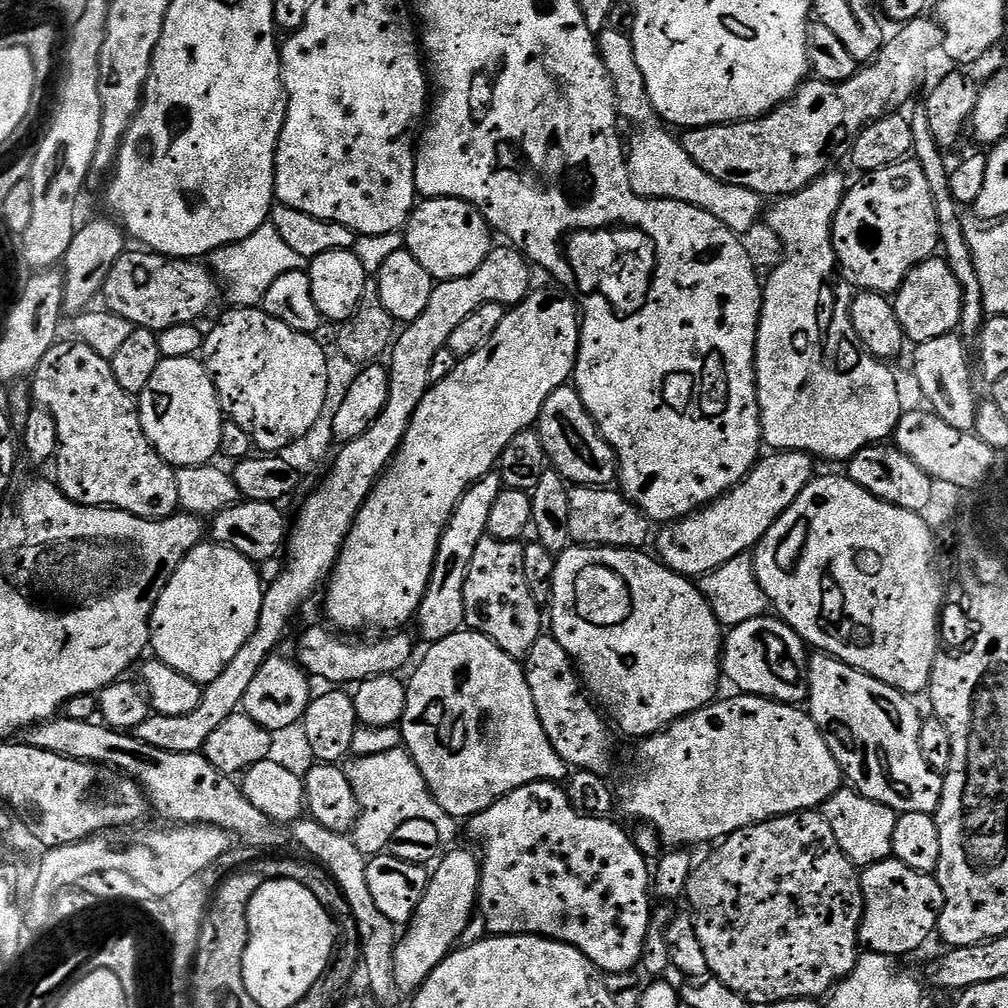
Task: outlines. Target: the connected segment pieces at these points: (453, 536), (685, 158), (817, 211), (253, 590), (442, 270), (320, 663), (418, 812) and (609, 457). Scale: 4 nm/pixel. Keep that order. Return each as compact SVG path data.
M489 474L476 480L466 490L466 494L462 494L454 514L444 528L442 538L438 542L438 554L434 558L428 589L422 598L418 613L420 632L428 639L429 645L437 644L440 640L457 635L465 627L466 574L470 570L474 550L478 550L478 542L482 542L482 538L488 535L490 510L494 507L494 502L501 490L499 475Z
M659 127L644 128L633 138L632 144L630 140L626 159L634 194L653 200L677 200L698 206L714 214L718 222L737 234L761 223L766 208L765 197L759 196L754 190L746 190L746 186L730 186L730 182L718 182L718 178L710 178L710 174L706 174L706 170L702 170L702 166L698 166L690 154L686 154L683 143L677 137L675 140L667 127Z
M833 170L820 179L815 180L810 186L806 186L800 192L792 196L777 199L776 204L767 209L766 223L778 236L783 248L783 260L776 268L771 269L772 276L762 288L762 303L760 305L760 329L756 335L756 393L760 403L760 431L762 440L769 449L783 450L785 452L806 452L813 458L821 456L824 460L841 460L847 462L852 459L858 450L869 448L872 444L887 441L893 435L902 415L900 408L900 388L896 385L896 376L887 368L889 366L883 359L876 359L864 347L855 332L854 323L851 322L851 306L854 292L847 283L839 279L832 280L832 271L837 271L836 255L832 249L832 219L838 214L838 206L844 201L846 183L839 176L839 171Z
M201 542L197 548L190 550L182 566L174 570L166 590L162 590L152 611L150 648L155 659L178 670L178 674L190 678L198 685L206 686L214 682L218 674L222 674L222 670L230 666L234 654L238 654L238 650L246 646L250 634L254 634L258 626L265 585L260 584L260 576L256 571L257 565L238 554L238 550L230 550L215 542Z
M441 196L438 200L421 199L412 209L407 224L402 229L404 248L432 276L433 281L466 278L486 262L494 247L493 229L488 227L483 214L464 200L451 200Z
M327 627L324 628L308 628L301 634L294 659L309 677L316 679L317 676L320 680L329 680L332 683L329 685L332 686L355 686L372 676L399 673L399 668L406 667L412 656L412 640L404 630L381 635L384 636L381 640L360 640L364 638L345 638Z
M359 725L354 732L351 753L360 757L352 765L347 765L346 771L360 807L360 821L354 829L354 839L358 850L362 850L366 858L381 855L391 845L394 830L414 818L434 822L441 841L448 842L456 836L457 821L446 814L442 806L438 806L418 766L402 745L403 733L399 727L370 728Z
M565 386L554 390L554 394L550 394L546 402L542 402L542 410L534 425L534 431L542 438L542 446L546 446L549 465L569 485L606 488L617 483L618 465L614 450L610 442L602 438L586 406L582 406L582 398L575 387Z

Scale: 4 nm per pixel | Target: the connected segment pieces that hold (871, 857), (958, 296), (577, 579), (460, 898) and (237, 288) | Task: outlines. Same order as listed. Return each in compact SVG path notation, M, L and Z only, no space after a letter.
M844 786L822 805L822 815L826 818L826 822L830 822L830 830L834 830L834 838L838 838L838 846L857 869L869 868L870 865L892 856L894 826L898 813L890 806L866 798L861 792Z
M925 262L917 266L915 272L909 274L894 294L895 310L901 328L913 345L930 342L932 336L949 335L964 313L962 286L958 286L954 274L948 270L947 263L936 263Z
M569 546L566 551L559 553L556 569L553 572L553 590L550 603L552 610L552 628L550 635L557 640L570 654L572 663L587 691L601 705L608 707L607 715L616 719L616 724L628 736L647 738L664 731L668 725L684 716L691 716L699 708L704 708L717 699L716 687L722 684L722 626L716 621L716 615L708 599L700 593L699 587L689 577L682 576L667 568L659 559L647 556L647 551L630 548L585 548L583 546Z
M464 848L445 851L431 869L426 894L422 902L418 902L418 910L396 941L394 978L401 993L415 993L424 985L426 978L430 978L432 971L465 939L480 895L480 860L473 852L467 852Z
M271 222L263 224L250 238L242 238L242 242L234 242L230 246L222 246L216 252L211 253L210 261L211 271L214 273L217 281L222 285L223 291L228 296L229 305L237 308L254 308L263 305L266 298L266 290L282 278L282 274L290 274L307 269L309 260L304 256L294 254L290 246L274 230Z

